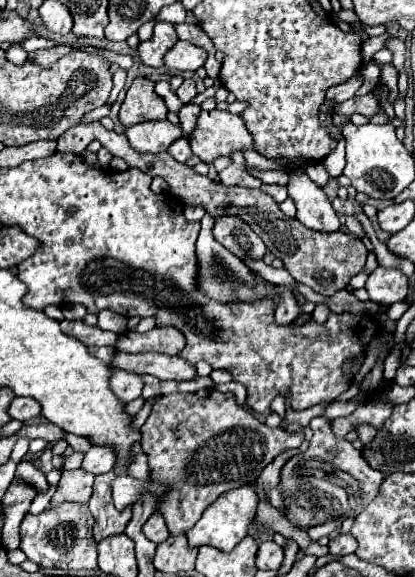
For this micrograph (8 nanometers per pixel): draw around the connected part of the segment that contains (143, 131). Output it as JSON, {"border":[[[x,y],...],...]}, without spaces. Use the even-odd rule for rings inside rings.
{"border":[[[159,120],[159,122],[141,122],[135,126],[129,126],[125,136],[129,138],[129,144],[135,152],[145,154],[145,152],[163,152],[167,146],[181,138],[181,128],[171,124],[169,120]]]}

